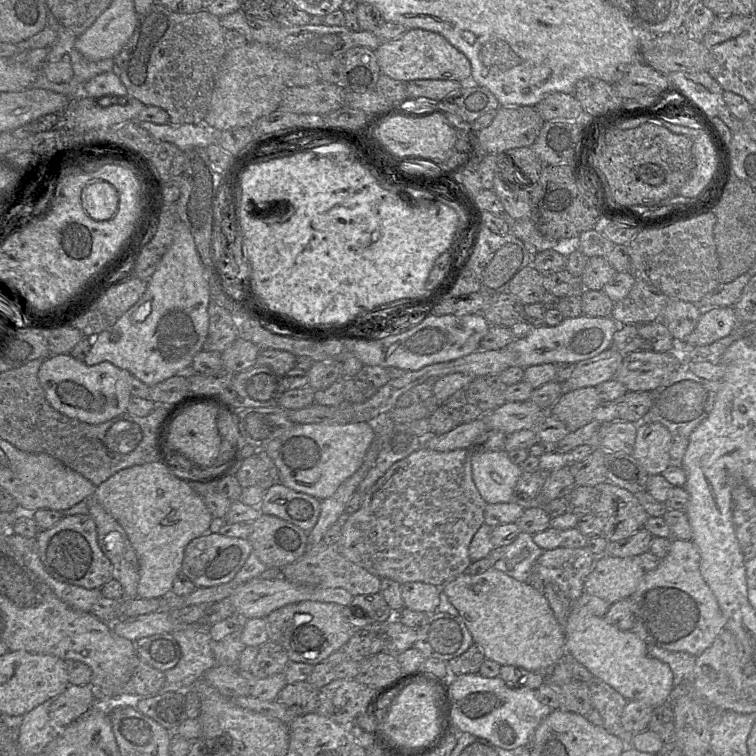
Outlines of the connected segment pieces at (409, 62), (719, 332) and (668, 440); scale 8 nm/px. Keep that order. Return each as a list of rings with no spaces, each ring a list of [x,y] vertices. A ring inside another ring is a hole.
[[[420,28],[408,29],[401,37],[382,41],[374,51],[382,74],[408,82],[418,79],[471,80],[471,63],[443,35]]]
[[[733,307],[703,309],[693,332],[686,339],[687,346],[705,346],[731,334],[739,326]]]
[[[661,423],[644,424],[637,428],[632,455],[649,475],[661,474],[670,466],[672,436]]]

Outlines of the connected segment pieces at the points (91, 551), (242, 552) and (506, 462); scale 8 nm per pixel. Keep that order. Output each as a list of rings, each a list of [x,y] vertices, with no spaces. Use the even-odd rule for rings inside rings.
[[[88,515],[65,516],[53,527],[36,536],[39,557],[46,572],[54,579],[86,589],[101,589],[112,576],[112,563],[102,551],[95,521]]]
[[[210,533],[193,539],[186,547],[181,572],[197,588],[206,588],[231,582],[252,553],[248,539],[227,537],[220,533]]]
[[[505,450],[472,451],[471,468],[475,486],[487,504],[512,501],[516,483],[523,472],[519,465],[509,459]]]

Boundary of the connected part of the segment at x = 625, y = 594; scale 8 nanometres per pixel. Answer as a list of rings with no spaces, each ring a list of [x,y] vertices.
[[[598,556],[591,573],[584,582],[583,592],[597,596],[608,604],[629,598],[636,590],[645,570],[636,563],[635,557]]]

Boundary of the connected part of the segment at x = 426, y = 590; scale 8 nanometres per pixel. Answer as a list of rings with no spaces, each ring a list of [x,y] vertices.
[[[407,582],[401,584],[401,595],[406,608],[431,614],[437,611],[440,587],[423,582]]]

